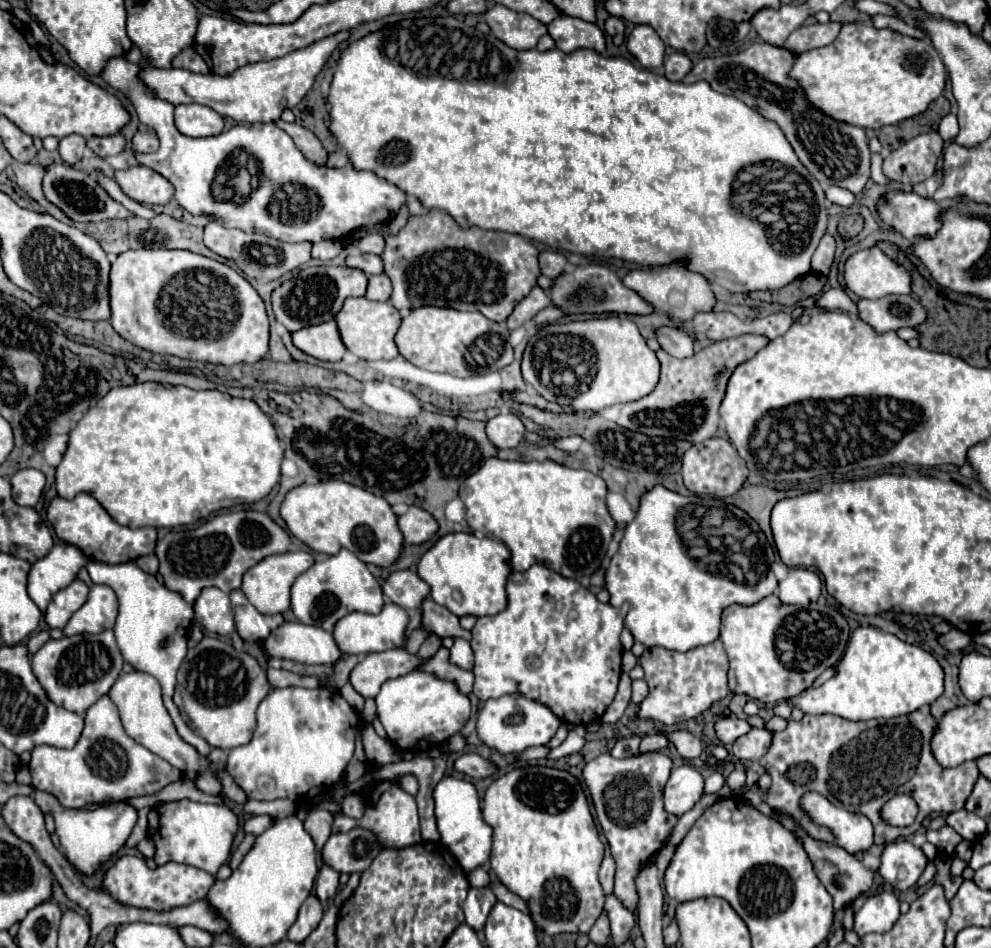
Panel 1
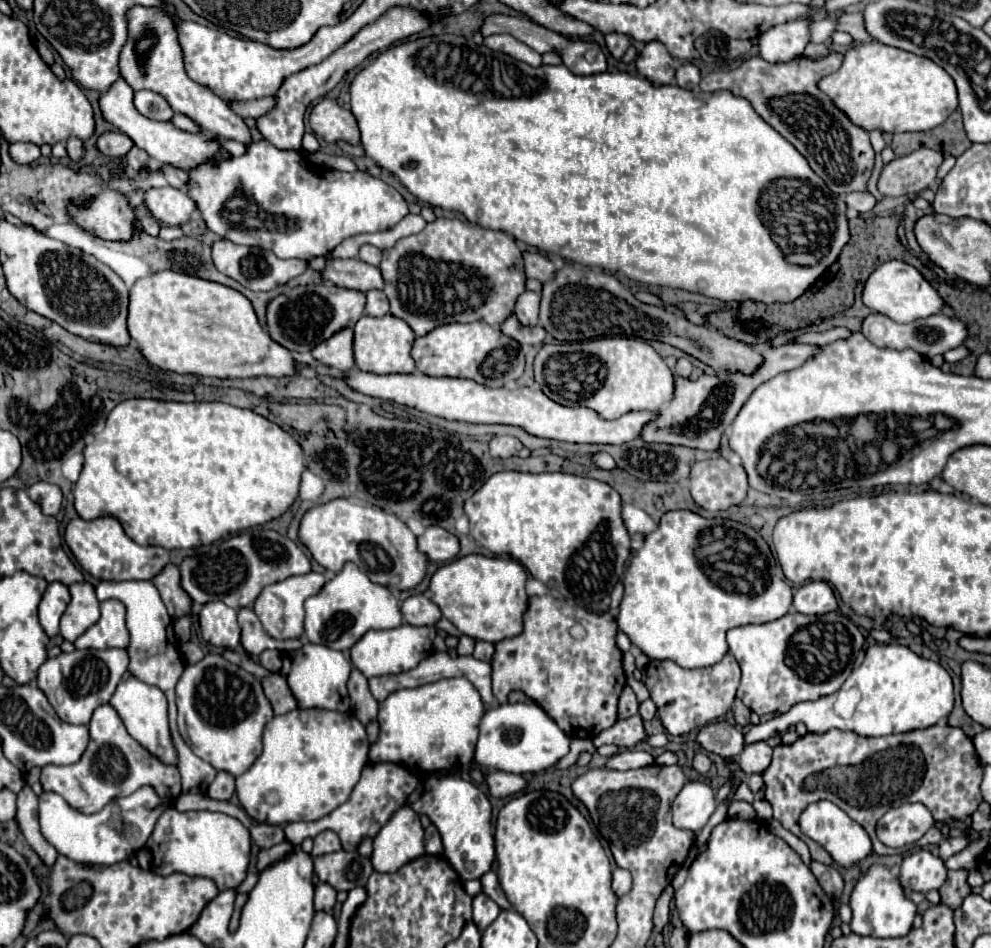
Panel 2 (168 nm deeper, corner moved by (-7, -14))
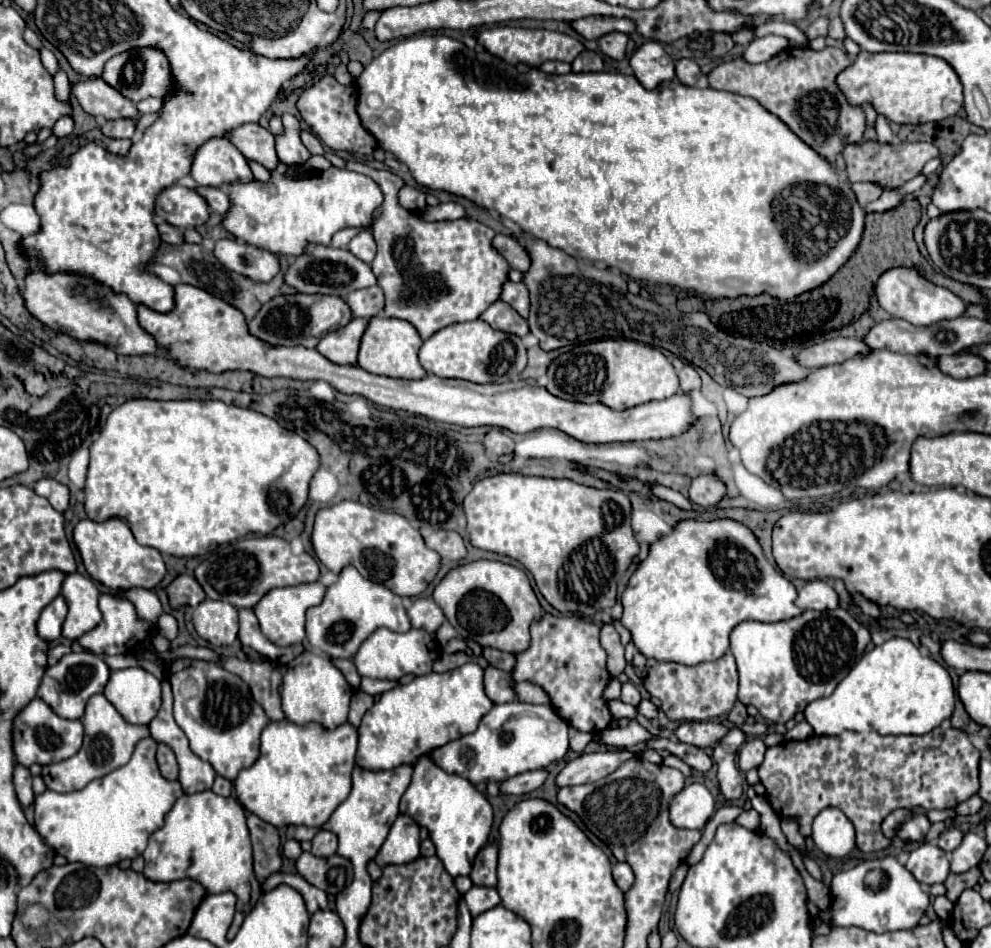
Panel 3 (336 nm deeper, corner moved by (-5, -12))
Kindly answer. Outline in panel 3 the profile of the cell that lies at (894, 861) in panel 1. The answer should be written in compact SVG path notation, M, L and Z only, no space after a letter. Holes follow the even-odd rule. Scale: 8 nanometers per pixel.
M921 844L911 852L907 868L923 886L945 882L949 876L947 852L935 844Z

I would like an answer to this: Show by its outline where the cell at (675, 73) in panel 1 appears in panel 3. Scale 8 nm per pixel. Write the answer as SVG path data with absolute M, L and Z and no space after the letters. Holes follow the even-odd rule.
M681 58L681 60L675 62L675 74L677 74L679 82L683 82L687 86L695 86L699 76L701 76L701 70L699 70L699 66L693 60Z

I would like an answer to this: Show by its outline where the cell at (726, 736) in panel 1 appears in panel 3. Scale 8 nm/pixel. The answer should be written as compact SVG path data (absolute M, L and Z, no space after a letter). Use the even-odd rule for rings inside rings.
M683 722L675 728L673 734L679 742L711 750L719 742L719 738L727 734L727 728L715 722Z

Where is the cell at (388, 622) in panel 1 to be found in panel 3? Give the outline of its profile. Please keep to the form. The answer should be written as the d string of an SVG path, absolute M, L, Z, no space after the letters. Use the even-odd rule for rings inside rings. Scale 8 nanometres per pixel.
M379 628L361 644L353 662L361 676L369 676L369 678L377 678L377 680L399 680L405 674L413 674L413 676L429 674L431 666L439 654L441 654L441 650L439 650L437 640L433 640L427 632L411 628L409 632L399 634L399 632L391 632L387 628Z

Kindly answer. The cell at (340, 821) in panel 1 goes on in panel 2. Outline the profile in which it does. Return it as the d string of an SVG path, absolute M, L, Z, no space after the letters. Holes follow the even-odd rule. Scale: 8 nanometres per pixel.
M401 806L373 838L373 868L377 872L399 870L399 866L423 854L425 842L419 814L409 806Z

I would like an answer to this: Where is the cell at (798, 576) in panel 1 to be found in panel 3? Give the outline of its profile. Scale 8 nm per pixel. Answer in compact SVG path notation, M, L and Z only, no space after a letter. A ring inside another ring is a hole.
M811 580L799 590L795 604L801 610L833 610L839 606L839 596L825 580Z

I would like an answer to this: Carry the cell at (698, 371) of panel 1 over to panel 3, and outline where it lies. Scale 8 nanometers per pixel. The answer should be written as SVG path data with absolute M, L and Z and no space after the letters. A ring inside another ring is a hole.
M833 338L825 340L819 344L813 344L805 348L799 356L797 362L805 364L805 368L819 370L823 366L833 366L833 364L843 364L845 360L853 356L869 356L871 348L861 340L861 338Z

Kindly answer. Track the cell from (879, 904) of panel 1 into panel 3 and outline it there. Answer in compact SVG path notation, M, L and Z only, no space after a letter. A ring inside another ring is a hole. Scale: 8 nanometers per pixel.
M885 856L877 860L865 860L851 870L837 872L831 880L831 926L857 926L869 932L889 932L889 930L909 930L915 928L929 906L929 894L913 878L913 874L897 862L895 856ZM873 870L885 870L881 884L869 884L867 874Z

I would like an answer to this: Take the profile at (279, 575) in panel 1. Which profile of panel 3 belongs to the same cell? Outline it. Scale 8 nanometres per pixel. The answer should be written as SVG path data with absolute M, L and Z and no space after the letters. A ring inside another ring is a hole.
M321 582L299 584L293 588L275 588L273 592L265 594L261 598L261 602L253 608L257 614L257 620L261 624L261 630L265 632L265 638L277 646L301 644L305 640L305 612L311 606L321 604L323 596L325 596L325 586Z

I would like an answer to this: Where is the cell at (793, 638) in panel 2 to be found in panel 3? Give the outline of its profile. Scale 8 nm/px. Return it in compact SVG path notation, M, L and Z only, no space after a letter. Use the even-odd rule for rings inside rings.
M845 608L835 610L805 610L801 616L791 620L765 624L765 622L741 622L731 632L731 654L737 662L739 672L739 700L747 706L753 704L765 720L785 724L797 712L817 698L829 696L837 684L851 672L851 668L861 660L865 646L871 642L867 626L857 622Z

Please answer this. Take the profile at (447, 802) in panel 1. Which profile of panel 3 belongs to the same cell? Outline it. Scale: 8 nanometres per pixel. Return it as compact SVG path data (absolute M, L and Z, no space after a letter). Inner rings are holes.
M419 756L413 764L413 780L401 796L399 812L411 816L419 826L429 830L437 848L437 858L453 878L469 876L473 856L487 844L487 834L493 824L491 804L469 780L457 774L447 774L437 768L429 756Z

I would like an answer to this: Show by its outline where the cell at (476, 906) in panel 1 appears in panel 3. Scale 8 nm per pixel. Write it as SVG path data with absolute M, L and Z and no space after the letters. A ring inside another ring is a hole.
M473 886L463 898L465 898L465 902L471 910L471 916L479 916L481 912L485 912L489 908L495 908L501 902L497 890L495 888L485 888L485 886Z

